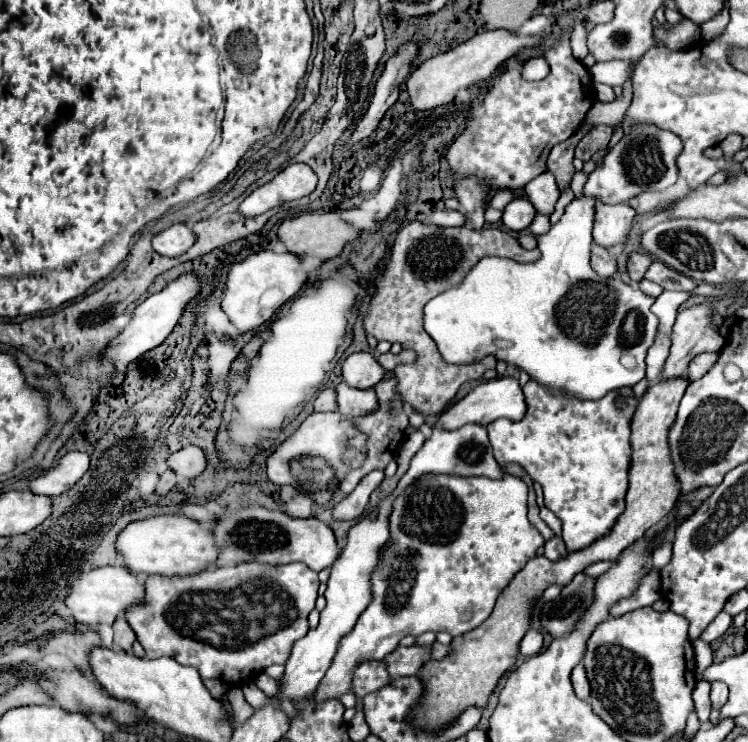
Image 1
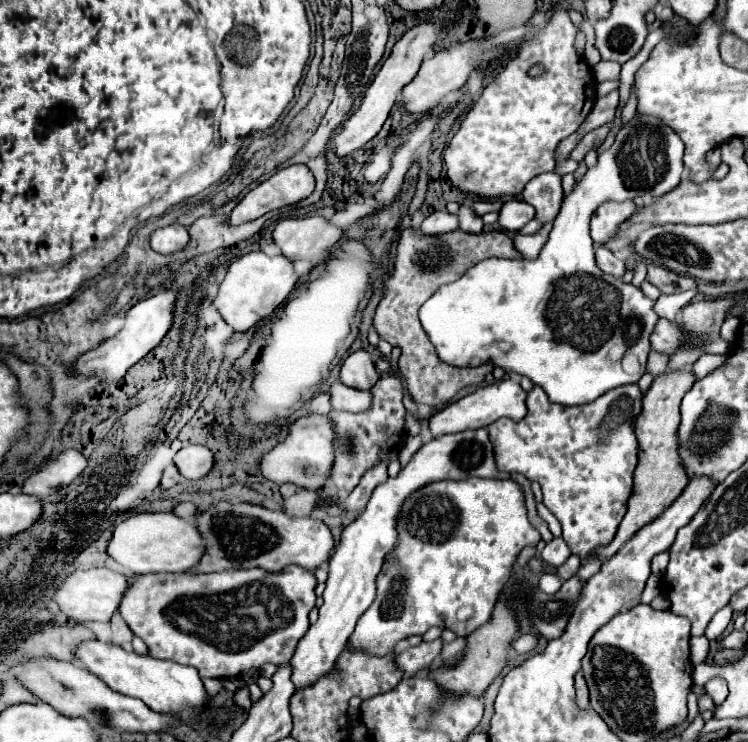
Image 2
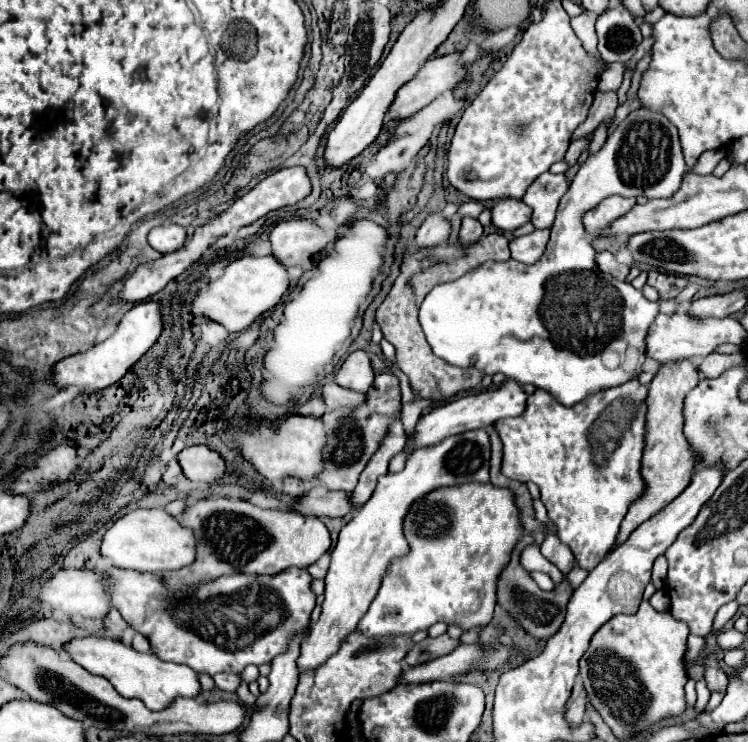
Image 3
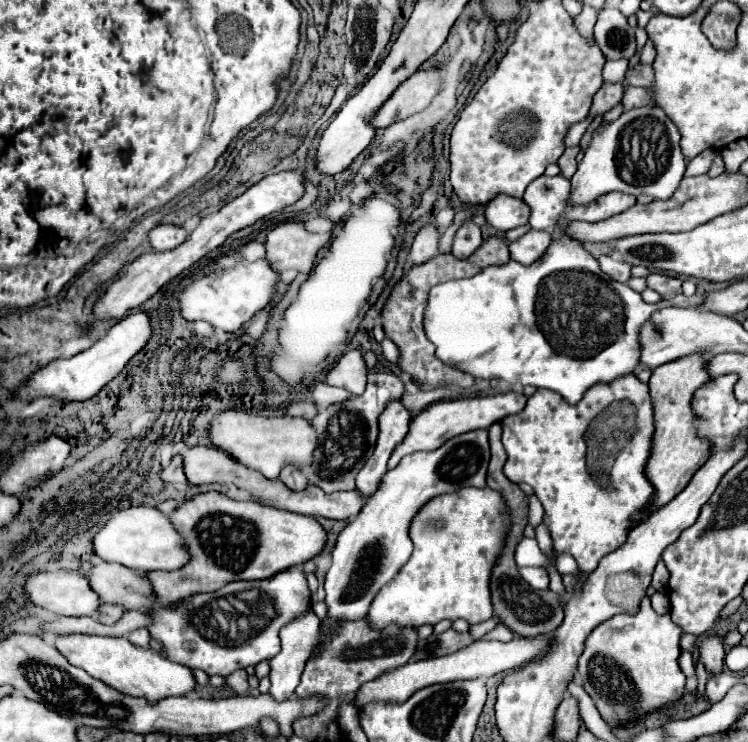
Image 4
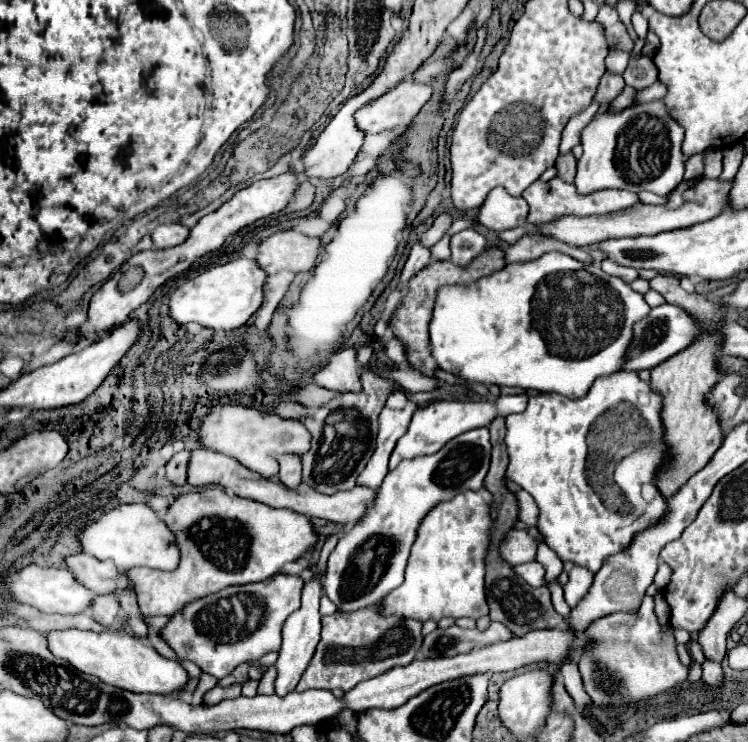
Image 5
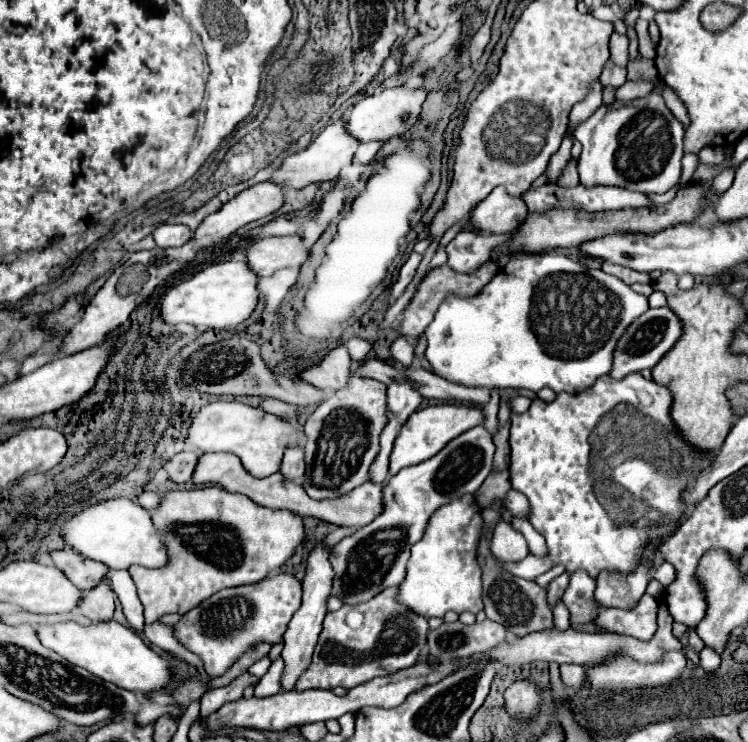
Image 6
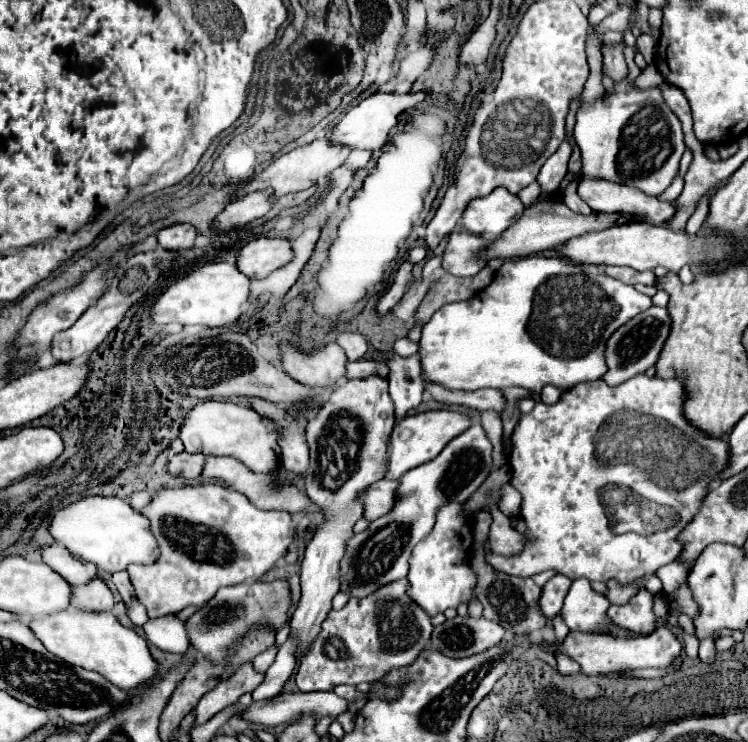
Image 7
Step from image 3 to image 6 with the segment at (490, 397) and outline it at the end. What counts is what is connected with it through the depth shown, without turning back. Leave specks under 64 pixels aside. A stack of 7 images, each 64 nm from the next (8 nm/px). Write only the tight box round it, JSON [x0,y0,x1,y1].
[390,395,530,476]

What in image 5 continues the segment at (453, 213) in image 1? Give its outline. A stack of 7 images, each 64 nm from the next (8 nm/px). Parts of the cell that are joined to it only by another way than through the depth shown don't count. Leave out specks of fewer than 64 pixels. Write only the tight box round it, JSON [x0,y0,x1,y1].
[398,242,432,288]

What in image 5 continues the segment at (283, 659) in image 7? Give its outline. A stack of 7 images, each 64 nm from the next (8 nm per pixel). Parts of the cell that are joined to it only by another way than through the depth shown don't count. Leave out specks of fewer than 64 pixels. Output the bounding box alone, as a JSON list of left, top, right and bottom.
[258,666,276,694]

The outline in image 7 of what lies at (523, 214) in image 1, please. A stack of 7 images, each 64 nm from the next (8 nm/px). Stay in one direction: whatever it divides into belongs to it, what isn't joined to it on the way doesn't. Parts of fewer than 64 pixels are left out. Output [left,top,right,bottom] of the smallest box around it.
[460,188,524,238]

